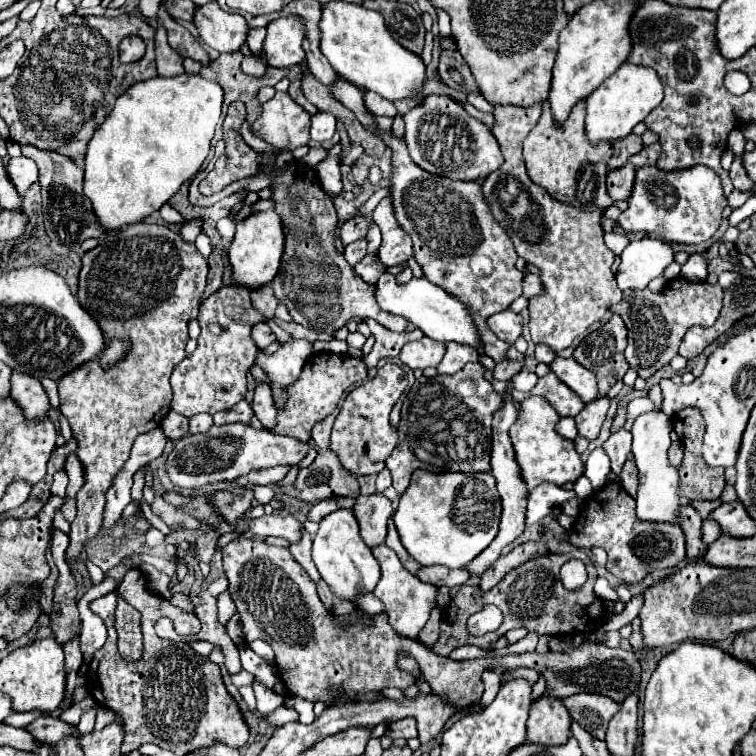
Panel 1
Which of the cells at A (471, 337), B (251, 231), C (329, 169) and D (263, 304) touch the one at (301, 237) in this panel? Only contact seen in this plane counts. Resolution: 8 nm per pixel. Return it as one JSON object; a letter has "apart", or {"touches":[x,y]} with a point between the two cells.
{"A":{"touches":[391,312]},"B":{"touches":[285,242]},"C":{"touches":[319,183]},"D":{"touches":[273,291]}}

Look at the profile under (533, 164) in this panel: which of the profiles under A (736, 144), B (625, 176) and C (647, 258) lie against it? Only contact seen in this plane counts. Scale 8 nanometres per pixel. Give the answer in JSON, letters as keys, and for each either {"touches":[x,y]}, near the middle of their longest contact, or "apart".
{"A":"apart","B":{"touches":[606,187]},"C":"apart"}

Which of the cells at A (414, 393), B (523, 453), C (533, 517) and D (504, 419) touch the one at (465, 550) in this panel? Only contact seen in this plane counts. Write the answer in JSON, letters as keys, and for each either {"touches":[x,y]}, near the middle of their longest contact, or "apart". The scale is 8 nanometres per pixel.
{"A":{"touches":[440,472]},"B":"apart","C":"apart","D":{"touches":[499,520]}}

